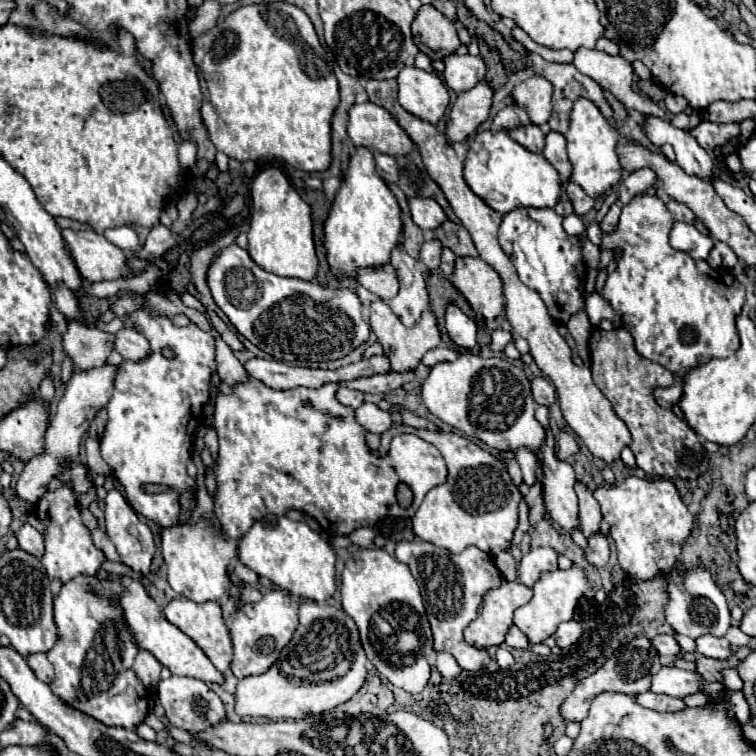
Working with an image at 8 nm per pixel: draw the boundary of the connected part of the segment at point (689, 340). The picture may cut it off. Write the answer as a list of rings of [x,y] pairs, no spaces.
[[[636,195],[628,205],[622,207],[616,231],[604,235],[600,243],[600,249],[616,253],[616,269],[608,275],[600,295],[612,305],[614,313],[622,321],[622,327],[634,337],[636,351],[644,359],[650,359],[674,373],[674,383],[670,387],[654,389],[654,399],[660,407],[672,407],[678,403],[678,397],[682,395],[682,375],[686,373],[686,369],[706,363],[714,357],[722,359],[736,353],[740,339],[734,321],[744,305],[744,287],[736,281],[734,275],[728,273],[726,281],[726,277],[722,277],[706,261],[696,261],[690,255],[674,251],[670,247],[668,235],[672,225],[674,217],[670,215],[662,199],[658,199],[656,195]]]

